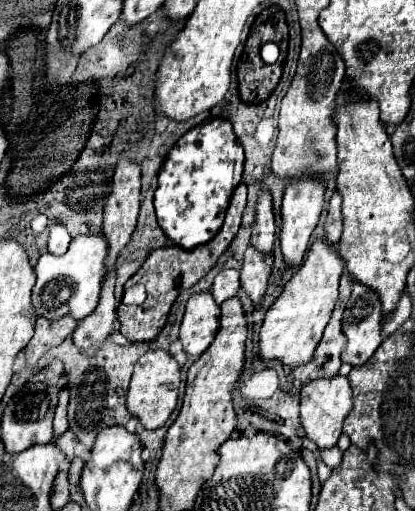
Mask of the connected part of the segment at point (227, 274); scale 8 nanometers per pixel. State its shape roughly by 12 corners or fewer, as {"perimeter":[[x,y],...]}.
{"perimeter":[[223,269],[215,277],[211,295],[217,305],[239,291],[239,271]]}

